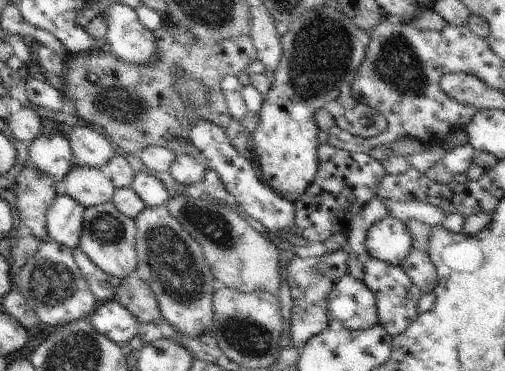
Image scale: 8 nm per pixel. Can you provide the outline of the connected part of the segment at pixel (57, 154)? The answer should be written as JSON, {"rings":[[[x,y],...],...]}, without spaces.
{"rings":[[[41,132],[31,143],[28,164],[45,172],[61,185],[62,180],[74,166],[73,152],[69,140],[61,134],[45,134]]]}

